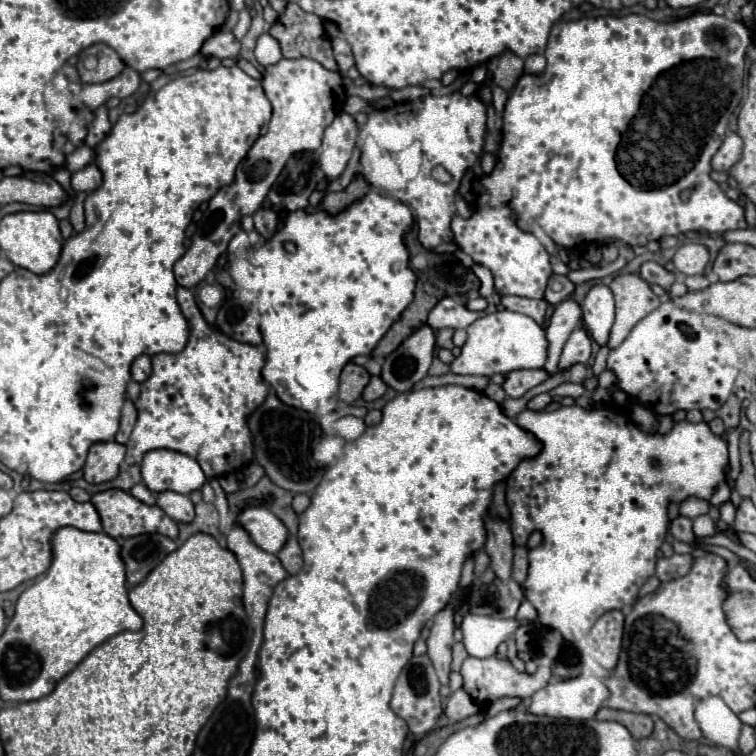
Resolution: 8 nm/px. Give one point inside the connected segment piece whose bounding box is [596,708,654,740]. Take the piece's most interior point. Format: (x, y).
(640, 726)

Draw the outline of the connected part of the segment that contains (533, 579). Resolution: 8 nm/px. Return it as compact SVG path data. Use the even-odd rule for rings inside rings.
M562 406L558 410L552 412L532 412L532 410L524 410L516 416L516 424L520 428L524 428L526 432L534 434L534 438L542 444L542 450L538 452L538 456L534 458L524 458L516 470L508 476L506 480L506 502L510 508L510 526L512 526L512 534L514 534L514 542L518 546L524 546L528 542L528 536L534 530L540 530L544 536L544 542L532 550L528 550L528 576L522 584L524 588L524 598L536 608L538 614L538 624L544 628L556 628L562 632L562 636L566 640L576 640L582 638L584 634L590 632L592 624L608 610L622 610L626 606L630 606L636 596L638 590L644 586L644 582L654 576L654 564L656 564L656 552L662 546L666 532L668 532L668 504L672 500L672 496L698 496L702 500L710 500L714 488L718 482L724 480L724 470L728 468L728 448L726 442L718 436L714 436L708 428L706 422L700 424L690 424L686 420L678 422L672 432L668 432L666 436L660 434L644 434L632 420L628 420L624 414L616 414L612 410L602 410L602 408L594 408L594 410L584 410L580 406ZM654 456L674 456L672 460L666 460L662 464L654 462Z

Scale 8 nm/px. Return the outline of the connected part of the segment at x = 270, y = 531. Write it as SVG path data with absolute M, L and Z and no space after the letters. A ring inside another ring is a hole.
M248 506L242 514L238 514L238 522L246 528L254 544L266 552L278 554L288 540L286 526L268 508Z

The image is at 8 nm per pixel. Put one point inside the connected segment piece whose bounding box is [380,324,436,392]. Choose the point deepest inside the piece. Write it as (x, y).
(406, 365)

